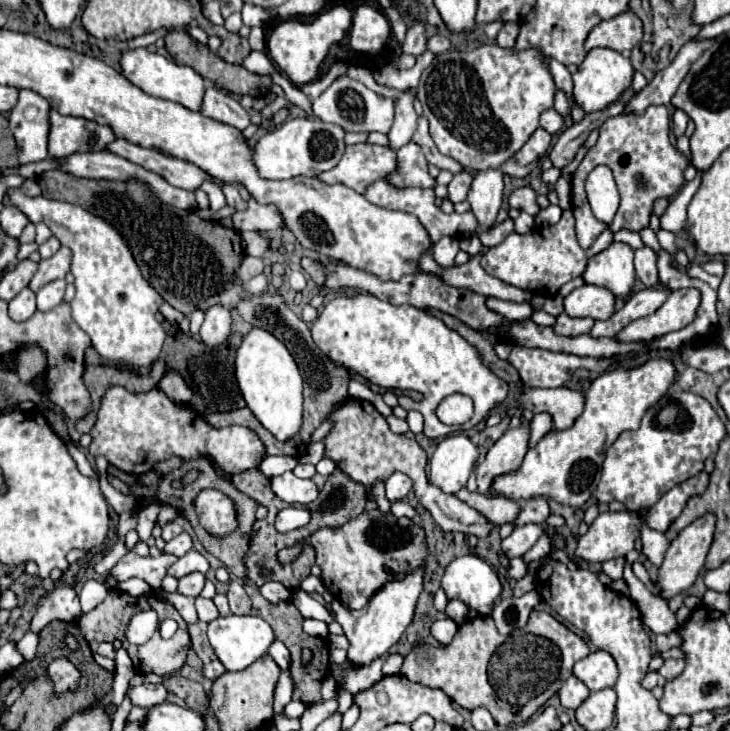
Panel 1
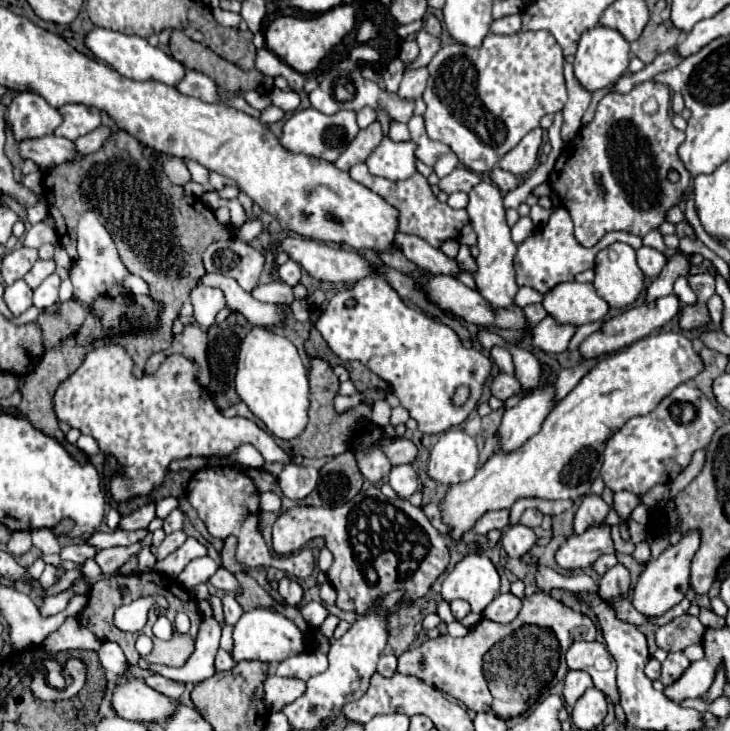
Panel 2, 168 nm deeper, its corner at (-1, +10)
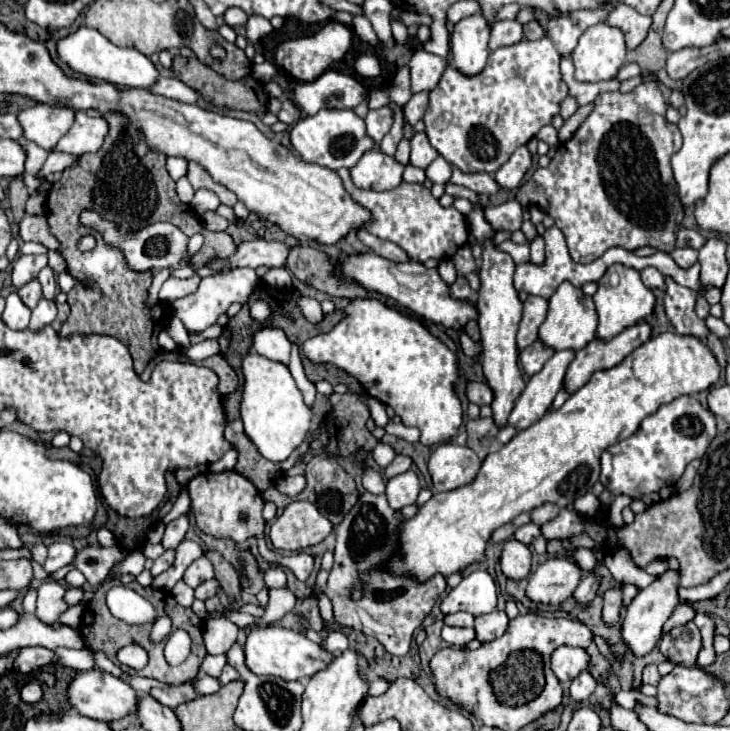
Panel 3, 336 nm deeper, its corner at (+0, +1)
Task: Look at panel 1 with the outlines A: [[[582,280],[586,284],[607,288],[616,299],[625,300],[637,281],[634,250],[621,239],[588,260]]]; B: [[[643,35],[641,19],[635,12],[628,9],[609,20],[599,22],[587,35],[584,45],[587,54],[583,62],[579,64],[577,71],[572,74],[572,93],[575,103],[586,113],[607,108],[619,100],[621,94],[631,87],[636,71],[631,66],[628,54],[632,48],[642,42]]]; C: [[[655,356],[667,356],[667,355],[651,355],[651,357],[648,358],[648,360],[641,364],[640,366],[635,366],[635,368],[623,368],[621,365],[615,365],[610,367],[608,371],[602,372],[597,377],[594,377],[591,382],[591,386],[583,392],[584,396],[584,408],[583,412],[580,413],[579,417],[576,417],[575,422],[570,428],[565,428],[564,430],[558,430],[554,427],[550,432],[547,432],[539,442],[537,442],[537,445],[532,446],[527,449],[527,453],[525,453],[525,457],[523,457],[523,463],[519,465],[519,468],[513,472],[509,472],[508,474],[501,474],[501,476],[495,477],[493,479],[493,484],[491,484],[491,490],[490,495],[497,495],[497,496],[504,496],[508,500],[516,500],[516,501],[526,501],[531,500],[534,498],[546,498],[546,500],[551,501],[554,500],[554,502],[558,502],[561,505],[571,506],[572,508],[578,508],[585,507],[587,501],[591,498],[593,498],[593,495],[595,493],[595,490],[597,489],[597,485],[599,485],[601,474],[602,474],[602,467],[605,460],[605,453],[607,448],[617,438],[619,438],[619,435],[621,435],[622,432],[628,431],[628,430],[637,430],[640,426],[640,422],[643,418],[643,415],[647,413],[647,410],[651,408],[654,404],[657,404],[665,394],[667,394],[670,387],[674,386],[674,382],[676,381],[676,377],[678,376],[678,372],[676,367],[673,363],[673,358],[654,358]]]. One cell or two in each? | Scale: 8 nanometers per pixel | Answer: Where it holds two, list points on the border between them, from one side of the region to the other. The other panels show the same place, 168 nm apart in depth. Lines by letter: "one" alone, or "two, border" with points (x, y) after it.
A: one
B: two, border (587, 51), (593, 47), (603, 46), (611, 47), (627, 55)
C: one

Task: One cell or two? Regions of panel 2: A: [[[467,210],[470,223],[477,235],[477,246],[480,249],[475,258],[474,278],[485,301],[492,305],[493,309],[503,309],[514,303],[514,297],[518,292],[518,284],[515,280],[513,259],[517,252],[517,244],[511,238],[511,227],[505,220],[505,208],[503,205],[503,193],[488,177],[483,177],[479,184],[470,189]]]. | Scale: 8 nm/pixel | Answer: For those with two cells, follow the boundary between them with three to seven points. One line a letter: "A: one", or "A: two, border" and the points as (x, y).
A: one

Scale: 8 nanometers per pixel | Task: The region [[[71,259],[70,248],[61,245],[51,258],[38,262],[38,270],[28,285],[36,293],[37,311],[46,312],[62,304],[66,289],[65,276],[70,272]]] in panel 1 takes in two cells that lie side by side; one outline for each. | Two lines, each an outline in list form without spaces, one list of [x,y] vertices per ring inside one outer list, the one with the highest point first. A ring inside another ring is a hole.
[[[61,245],[60,250],[51,258],[38,262],[38,270],[31,278],[28,287],[36,293],[53,280],[65,279],[66,274],[70,272],[71,259],[70,248]]]
[[[58,279],[42,286],[36,292],[37,311],[46,312],[62,304],[66,289],[66,280]]]

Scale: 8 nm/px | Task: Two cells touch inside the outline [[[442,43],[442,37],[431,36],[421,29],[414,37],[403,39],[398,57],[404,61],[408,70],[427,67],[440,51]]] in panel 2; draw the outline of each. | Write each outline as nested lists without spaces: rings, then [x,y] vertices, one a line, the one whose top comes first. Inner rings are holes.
[[[421,29],[413,38],[416,39],[419,53],[416,59],[406,65],[408,70],[427,67],[428,63],[434,58],[434,55],[440,51],[443,43],[442,37],[431,36],[427,34],[425,29]]]
[[[407,38],[403,39],[401,49],[399,50],[398,57],[404,61],[405,65],[412,62],[418,57],[419,47],[417,46],[416,39]]]

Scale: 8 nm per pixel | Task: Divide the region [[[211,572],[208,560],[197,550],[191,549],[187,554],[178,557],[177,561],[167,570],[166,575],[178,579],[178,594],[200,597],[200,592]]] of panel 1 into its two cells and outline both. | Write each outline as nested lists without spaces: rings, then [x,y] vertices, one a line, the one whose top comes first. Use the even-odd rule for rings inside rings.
[[[191,549],[187,554],[178,557],[177,561],[167,570],[166,575],[174,576],[179,579],[182,576],[187,576],[191,572],[202,572],[203,574],[209,574],[211,568],[208,560],[204,558],[197,550]]]
[[[191,572],[187,576],[178,579],[178,594],[190,597],[200,597],[200,592],[208,579],[208,574],[202,572]]]

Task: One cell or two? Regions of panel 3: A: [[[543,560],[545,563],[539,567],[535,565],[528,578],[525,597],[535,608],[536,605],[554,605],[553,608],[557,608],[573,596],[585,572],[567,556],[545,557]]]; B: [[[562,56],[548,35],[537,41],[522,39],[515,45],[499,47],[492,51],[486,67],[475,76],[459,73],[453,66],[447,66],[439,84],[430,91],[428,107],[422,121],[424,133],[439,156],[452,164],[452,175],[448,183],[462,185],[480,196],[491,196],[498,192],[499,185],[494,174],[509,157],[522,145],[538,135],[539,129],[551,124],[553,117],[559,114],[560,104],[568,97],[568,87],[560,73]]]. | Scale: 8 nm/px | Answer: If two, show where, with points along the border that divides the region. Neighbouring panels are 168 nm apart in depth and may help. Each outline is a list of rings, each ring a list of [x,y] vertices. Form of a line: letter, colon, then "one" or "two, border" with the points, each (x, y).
A: one
B: two, border (452, 165), (454, 164), (464, 172), (486, 172), (492, 175)

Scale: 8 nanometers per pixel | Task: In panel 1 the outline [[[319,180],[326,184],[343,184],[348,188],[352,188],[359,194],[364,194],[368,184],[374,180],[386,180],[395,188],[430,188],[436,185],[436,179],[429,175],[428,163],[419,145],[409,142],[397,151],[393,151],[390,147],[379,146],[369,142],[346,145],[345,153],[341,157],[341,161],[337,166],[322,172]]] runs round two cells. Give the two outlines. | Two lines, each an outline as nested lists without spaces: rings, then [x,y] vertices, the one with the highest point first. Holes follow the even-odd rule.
[[[369,142],[358,143],[353,145],[346,145],[345,153],[341,157],[341,161],[337,166],[322,172],[319,180],[326,184],[343,184],[348,188],[352,188],[359,194],[364,194],[368,184],[374,180],[386,180],[388,173],[393,172],[396,168],[396,151],[390,147],[379,146],[378,144],[371,144]]]
[[[413,141],[396,151],[396,168],[386,181],[395,188],[433,189],[436,185],[436,179],[429,175],[427,159]]]

